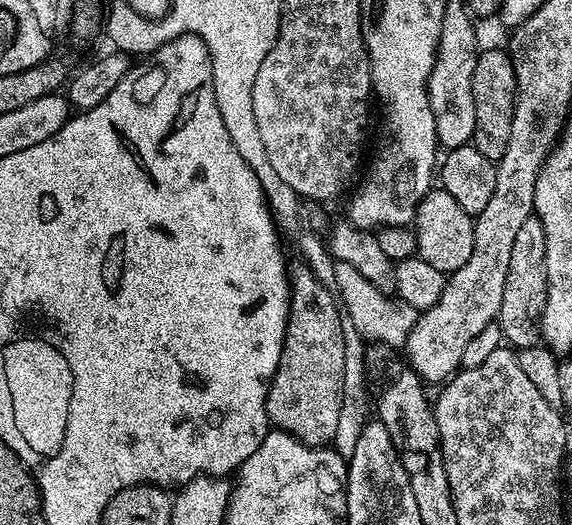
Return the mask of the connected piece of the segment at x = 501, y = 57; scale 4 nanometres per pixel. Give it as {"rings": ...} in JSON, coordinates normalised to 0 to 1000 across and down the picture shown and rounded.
{"rings":[[[844,91],[832,112],[827,137],[827,194],[832,196],[832,250],[825,274],[860,309],[869,310],[881,295],[893,265],[899,225],[899,173],[902,143],[890,99],[878,93]]]}

